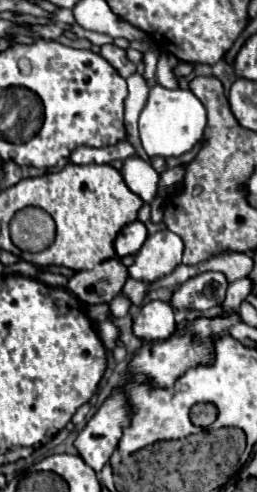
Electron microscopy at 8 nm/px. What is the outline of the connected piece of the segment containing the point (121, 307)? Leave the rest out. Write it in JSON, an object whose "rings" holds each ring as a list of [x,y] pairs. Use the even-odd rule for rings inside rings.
{"rings":[[[118,295],[118,297],[114,297],[114,301],[110,301],[108,303],[108,307],[110,307],[110,319],[118,319],[118,317],[124,317],[126,313],[128,313],[128,309],[130,309],[130,299],[126,299],[124,295]]]}

